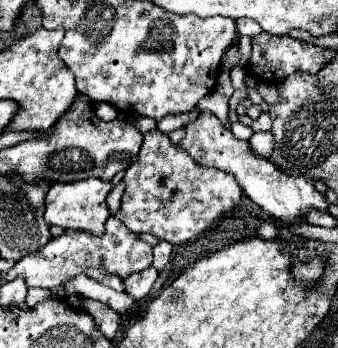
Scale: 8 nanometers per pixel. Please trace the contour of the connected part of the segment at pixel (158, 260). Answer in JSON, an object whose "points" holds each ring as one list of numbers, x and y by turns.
{"points":[[161,240,155,248,153,248,153,268,157,268,157,270,161,270,167,262,169,262,169,258,171,258,171,244,169,242,165,242,165,240]]}

